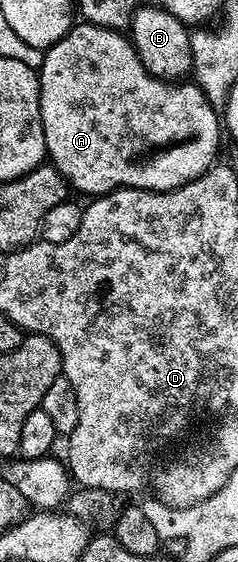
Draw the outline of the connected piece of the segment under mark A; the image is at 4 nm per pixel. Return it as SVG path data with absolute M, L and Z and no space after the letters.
M86 22L76 23L54 46L46 49L43 65L37 71L39 73L39 109L47 156L53 167L63 175L64 180L74 191L76 188L79 192L88 192L88 197L91 198L103 196L107 192L115 191L116 188L142 188L148 192L170 192L172 188L179 188L182 184L188 184L189 181L197 179L201 173L216 163L215 151L219 148L219 128L221 132L221 116L220 113L219 116L215 113L216 105L207 101L205 94L194 82L168 82L147 73L141 58L135 53L135 47L122 31L102 28Z

